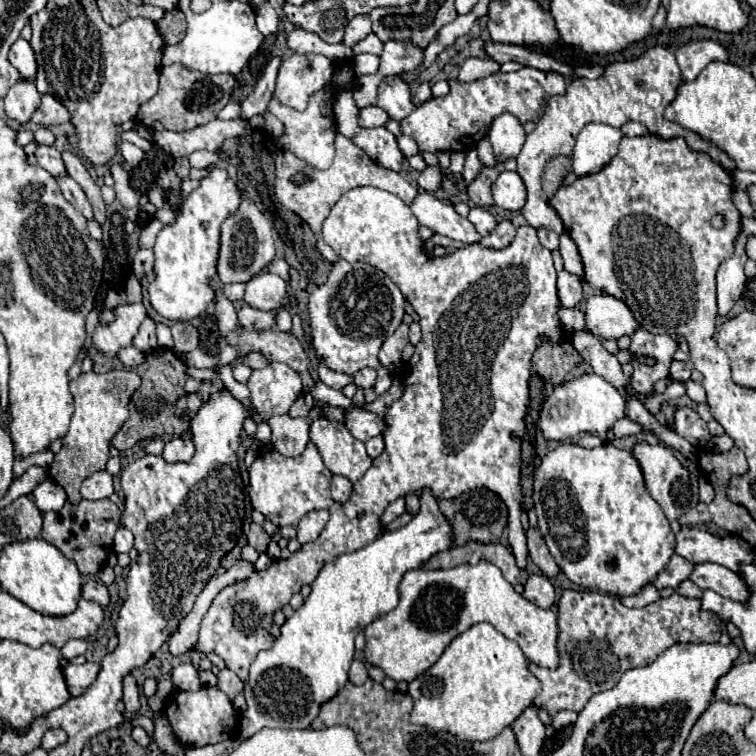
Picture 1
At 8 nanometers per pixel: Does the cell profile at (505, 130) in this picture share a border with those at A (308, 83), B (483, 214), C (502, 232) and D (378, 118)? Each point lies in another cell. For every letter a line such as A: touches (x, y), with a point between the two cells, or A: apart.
A: apart
B: apart
C: apart
D: apart

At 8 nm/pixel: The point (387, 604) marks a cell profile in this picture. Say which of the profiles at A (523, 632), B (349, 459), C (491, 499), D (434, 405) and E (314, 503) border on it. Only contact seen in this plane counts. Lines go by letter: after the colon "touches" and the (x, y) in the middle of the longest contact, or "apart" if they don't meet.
A: touches (398, 599)
B: apart
C: touches (446, 519)
D: touches (346, 553)
E: apart

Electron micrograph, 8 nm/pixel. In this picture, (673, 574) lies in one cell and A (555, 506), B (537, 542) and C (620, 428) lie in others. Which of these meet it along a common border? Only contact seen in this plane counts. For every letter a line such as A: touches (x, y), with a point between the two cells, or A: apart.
A: touches (662, 568)
B: apart
C: apart

